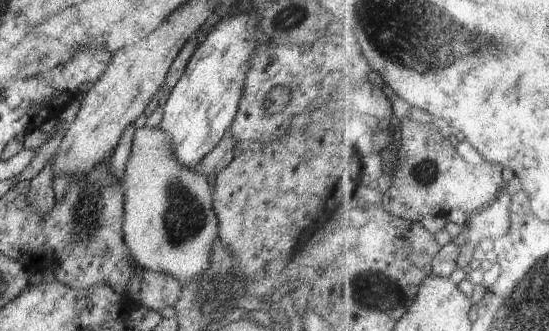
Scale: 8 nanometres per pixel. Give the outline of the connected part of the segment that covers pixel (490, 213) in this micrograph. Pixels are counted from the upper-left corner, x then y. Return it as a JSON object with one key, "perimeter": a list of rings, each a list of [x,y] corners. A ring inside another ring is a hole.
{"perimeter":[[[505,189],[498,203],[471,218],[470,224],[467,226],[468,240],[461,247],[459,269],[463,270],[465,267],[469,267],[469,263],[475,259],[475,253],[483,241],[487,241],[487,239],[496,241],[508,235],[512,227],[513,201],[514,197]]]}

